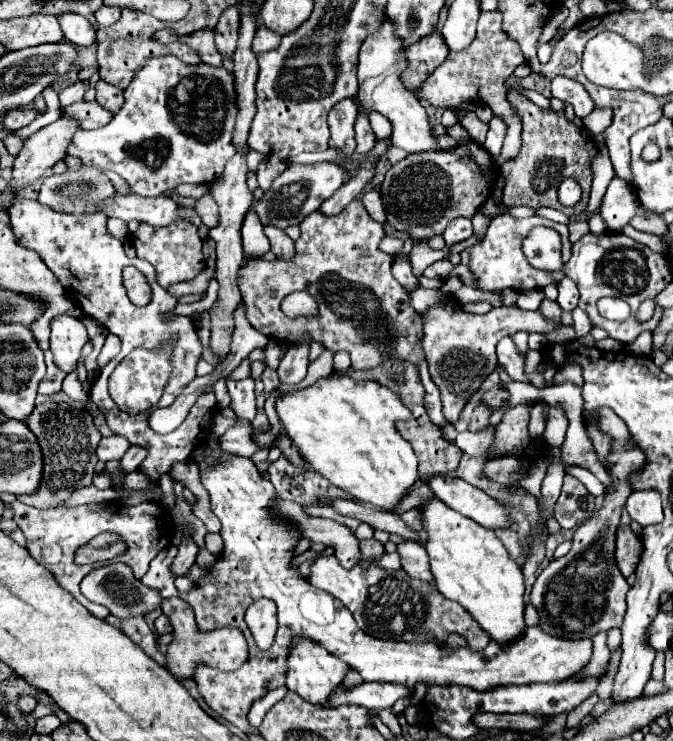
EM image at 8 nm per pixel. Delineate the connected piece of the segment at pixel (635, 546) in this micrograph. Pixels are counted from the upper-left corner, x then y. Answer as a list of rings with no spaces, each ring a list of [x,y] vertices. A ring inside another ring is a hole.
[[[619,526],[617,528],[617,550],[615,550],[615,558],[617,558],[619,570],[621,570],[621,574],[625,578],[635,572],[635,568],[639,564],[639,558],[641,558],[641,552],[643,552],[643,544],[631,532],[631,528],[629,526]]]

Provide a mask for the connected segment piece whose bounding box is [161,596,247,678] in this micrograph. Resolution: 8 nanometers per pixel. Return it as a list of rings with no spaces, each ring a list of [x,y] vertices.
[[[171,596],[171,598],[163,600],[161,610],[163,610],[163,614],[169,616],[169,620],[173,624],[175,640],[169,644],[169,650],[167,650],[167,668],[177,678],[193,676],[193,666],[197,662],[209,664],[213,668],[223,668],[223,670],[235,670],[235,668],[241,668],[245,664],[245,660],[247,660],[247,642],[237,628],[223,627],[211,632],[199,632],[197,624],[195,624],[193,608],[179,596]]]

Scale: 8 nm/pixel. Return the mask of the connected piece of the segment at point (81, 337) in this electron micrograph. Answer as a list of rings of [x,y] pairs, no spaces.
[[[61,314],[53,318],[51,350],[53,350],[55,364],[59,364],[61,370],[71,372],[77,366],[85,342],[87,342],[87,330],[79,318],[69,314]]]

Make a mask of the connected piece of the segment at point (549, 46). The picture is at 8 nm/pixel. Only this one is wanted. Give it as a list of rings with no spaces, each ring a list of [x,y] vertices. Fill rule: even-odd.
[[[557,30],[557,34],[555,34],[553,40],[549,40],[549,42],[545,42],[545,44],[539,46],[539,52],[537,52],[537,54],[539,54],[539,62],[541,62],[541,64],[545,64],[545,62],[551,58],[557,42],[559,42],[563,36],[565,36],[565,34],[561,34],[561,30]]]

